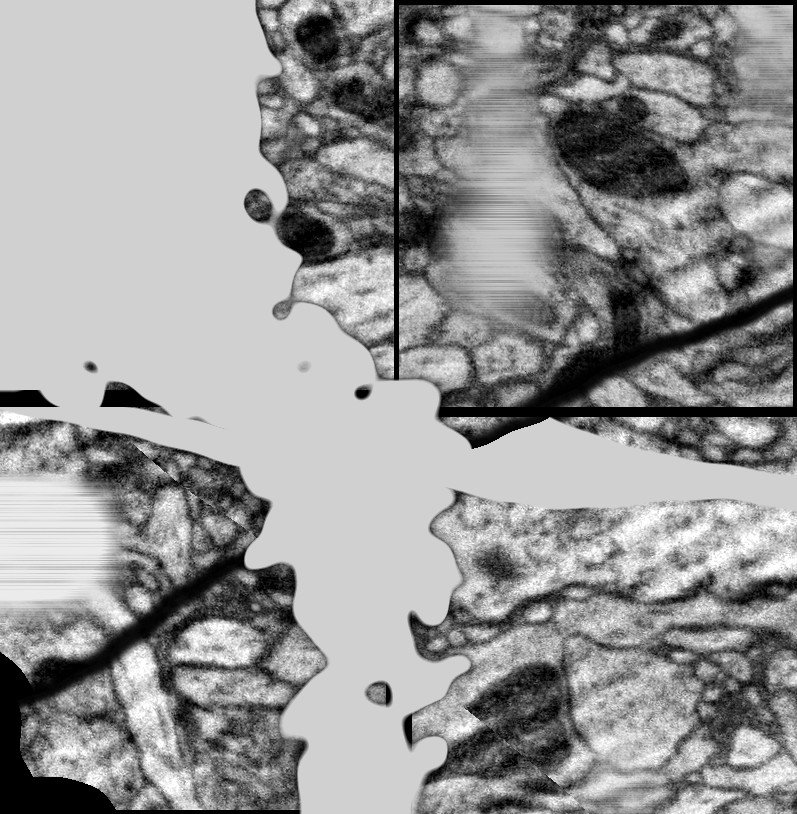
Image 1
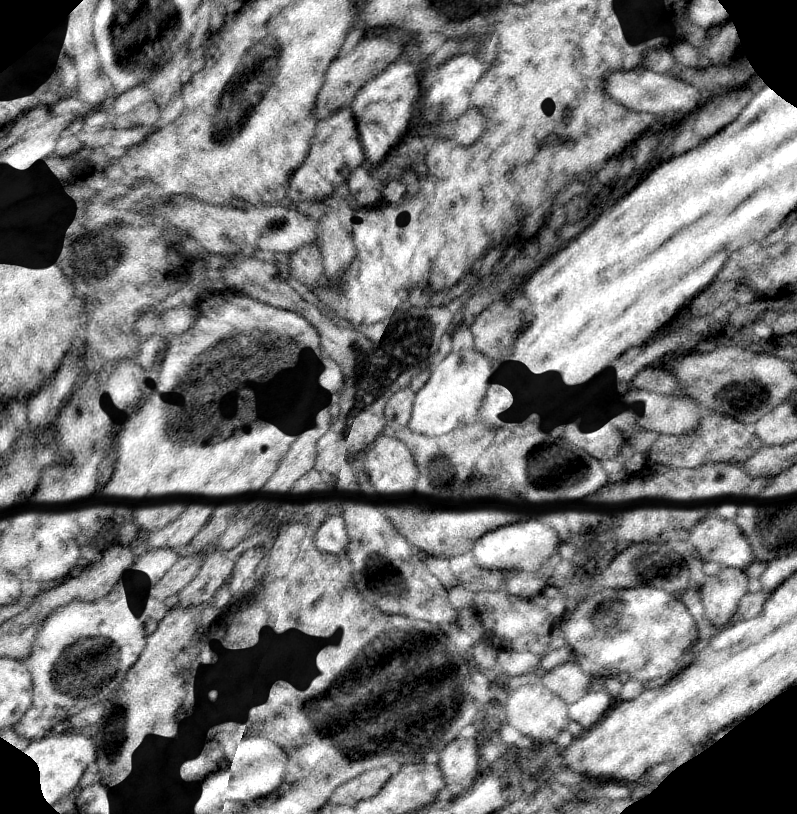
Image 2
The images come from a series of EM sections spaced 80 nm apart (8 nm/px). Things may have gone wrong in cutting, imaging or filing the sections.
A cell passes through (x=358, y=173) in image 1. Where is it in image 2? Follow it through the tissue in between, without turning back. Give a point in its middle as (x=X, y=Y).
(x=520, y=548)

